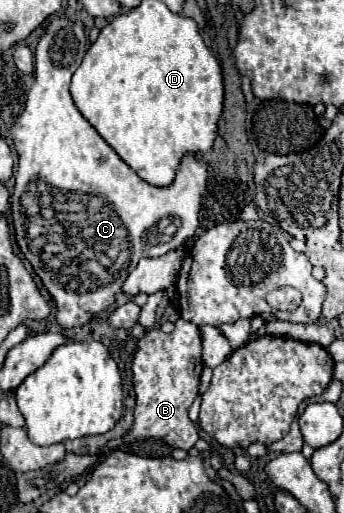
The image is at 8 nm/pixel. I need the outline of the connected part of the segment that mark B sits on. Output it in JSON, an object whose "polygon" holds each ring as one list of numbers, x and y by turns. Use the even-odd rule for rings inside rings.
{"polygon":[[178,320,176,330,172,334,164,334,154,328,144,334,138,344,138,352,132,364,132,384,136,392,136,410,134,410,134,426,122,438,110,440,106,448,118,448,122,444,134,440,164,440,170,448,190,450,198,442,198,430,188,418,188,408,192,406,202,372,202,342,200,330,196,324,188,320]]}

